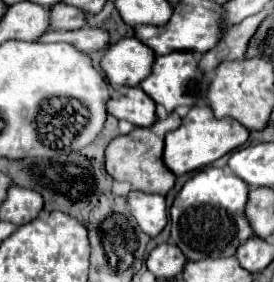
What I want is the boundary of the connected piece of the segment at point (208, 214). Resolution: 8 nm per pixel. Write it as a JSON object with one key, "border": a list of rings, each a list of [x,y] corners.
{"border":[[[202,168],[194,174],[174,198],[172,216],[172,242],[184,252],[188,260],[234,256],[236,248],[252,236],[250,224],[244,216],[248,200],[248,184],[222,168]]]}

